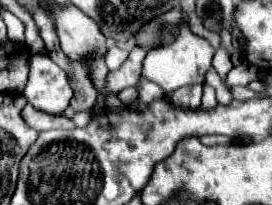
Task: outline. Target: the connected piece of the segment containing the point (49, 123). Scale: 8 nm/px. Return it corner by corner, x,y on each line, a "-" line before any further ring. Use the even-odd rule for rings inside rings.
29,104
23,108
23,114
21,114
21,116
23,116
23,118
25,118
25,122
27,122
31,128
35,128
37,132
63,128
64,130
74,130
76,128
74,123
65,116
47,114
33,108
33,106
29,106

